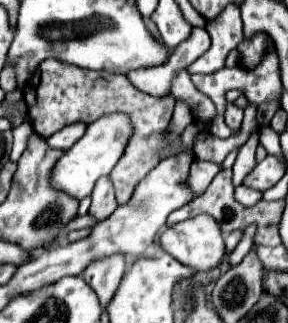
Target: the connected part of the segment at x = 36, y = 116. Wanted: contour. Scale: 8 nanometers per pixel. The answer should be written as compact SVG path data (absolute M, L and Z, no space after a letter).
M49 58L41 63L38 73L36 73L36 71L34 72L32 81L30 81L28 89L26 89L26 101L28 101L28 117L30 117L30 123L32 123L34 131L36 131L38 135L42 135L42 137L52 137L56 131L60 131L62 127L66 127L66 125L70 125L70 123L76 123L76 121L92 123L92 121L96 121L98 117L108 115L108 113L114 113L114 111L122 111L122 113L128 113L128 115L130 115L130 119L132 119L132 127L134 127L134 133L132 133L132 139L130 139L130 143L128 143L128 147L126 147L122 159L116 163L116 167L114 167L114 171L112 171L112 175L110 175L110 177L112 177L112 183L114 183L114 189L116 189L116 201L118 201L120 205L122 205L124 201L128 201L128 197L132 197L132 189L134 189L134 185L138 185L138 181L140 181L140 179L142 179L142 177L152 169L152 167L158 165L160 157L158 157L154 151L158 151L160 147L168 147L168 145L172 145L172 147L182 147L182 151L186 151L184 145L182 145L182 139L180 139L180 137L178 137L176 141L172 141L172 143L166 143L166 141L164 141L164 137L166 137L166 127L168 127L168 123L170 123L172 109L174 109L174 97L172 97L172 95L168 95L168 97L152 97L152 95L146 95L146 93L138 91L138 89L128 81L126 75L116 75L116 73L92 73L92 71L88 71L88 69L80 69L80 67L76 67L76 65L62 63L62 61L58 61L58 59Z

